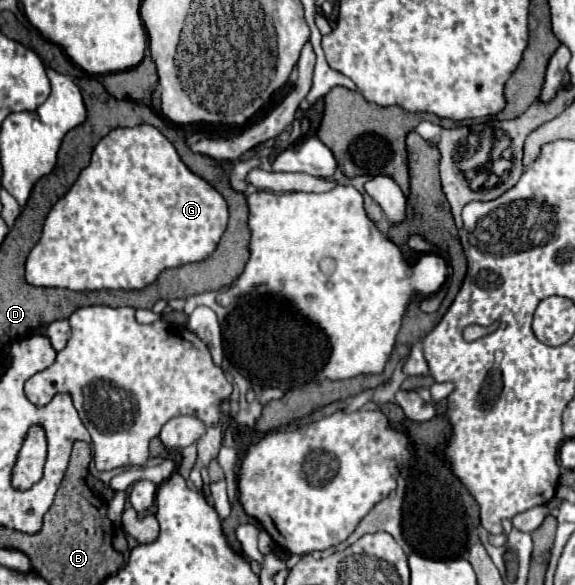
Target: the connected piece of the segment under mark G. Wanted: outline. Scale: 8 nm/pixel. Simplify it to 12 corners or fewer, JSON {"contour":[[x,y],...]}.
{"contour":[[151,125],[113,129],[27,283],[140,290],[207,259],[221,193]]}

